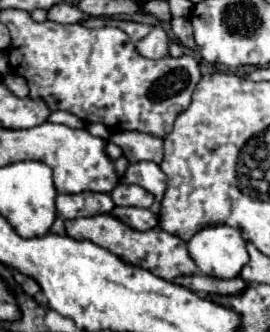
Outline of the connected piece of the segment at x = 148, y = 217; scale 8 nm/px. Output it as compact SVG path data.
M114 208L112 216L120 218L124 224L132 226L134 230L152 230L160 224L160 216L148 208Z

